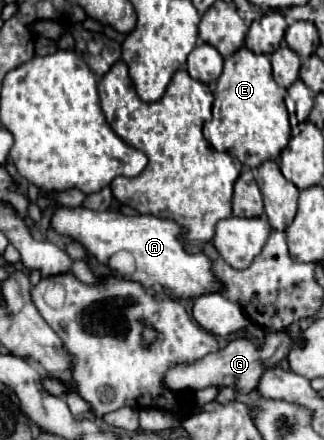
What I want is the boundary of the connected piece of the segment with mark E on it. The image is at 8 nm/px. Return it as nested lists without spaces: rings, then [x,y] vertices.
[[[242,47],[224,57],[224,71],[214,89],[212,119],[204,125],[203,135],[213,149],[230,153],[252,169],[268,159],[278,159],[291,137],[284,97],[286,89],[278,87],[272,79],[268,57]]]

